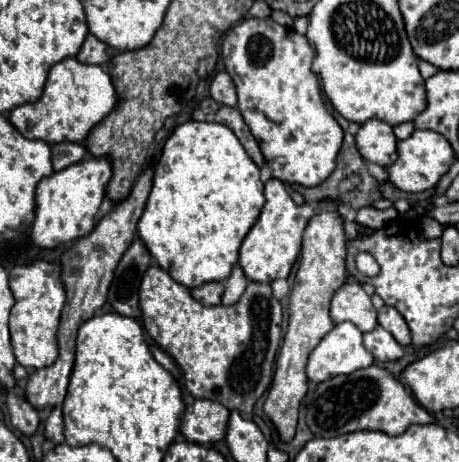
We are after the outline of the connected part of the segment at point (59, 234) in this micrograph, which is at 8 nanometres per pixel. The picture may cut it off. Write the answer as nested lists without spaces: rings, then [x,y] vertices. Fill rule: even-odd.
[[[85,157],[83,161],[53,173],[37,185],[35,195],[35,221],[31,225],[31,241],[41,249],[55,249],[75,237],[83,237],[93,229],[93,215],[97,213],[105,185],[111,179],[109,161]]]

